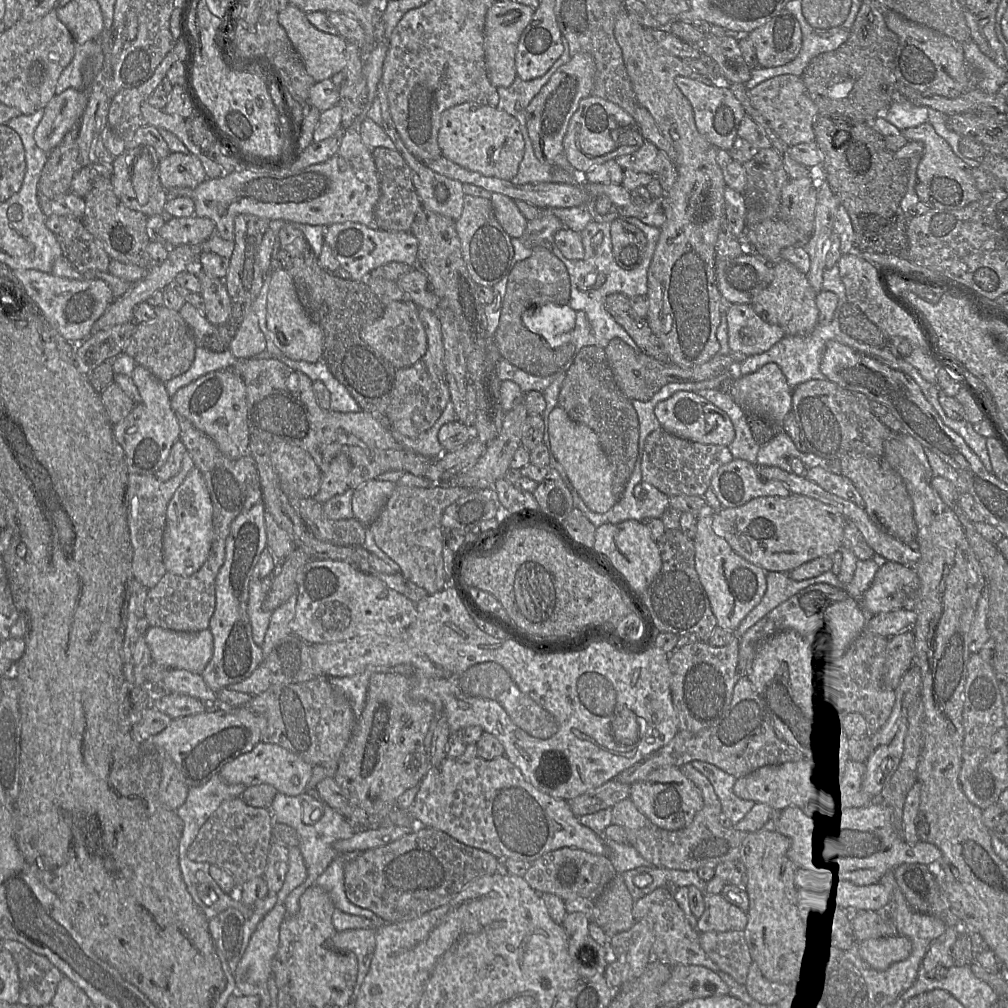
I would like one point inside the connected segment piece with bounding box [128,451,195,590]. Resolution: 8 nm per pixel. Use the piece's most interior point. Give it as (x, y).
(148, 498)

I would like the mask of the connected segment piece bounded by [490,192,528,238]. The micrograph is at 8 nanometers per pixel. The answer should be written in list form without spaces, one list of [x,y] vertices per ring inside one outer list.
[[[492,192],[490,198],[494,215],[511,238],[519,238],[523,235],[528,220],[521,214],[515,201],[510,197]]]

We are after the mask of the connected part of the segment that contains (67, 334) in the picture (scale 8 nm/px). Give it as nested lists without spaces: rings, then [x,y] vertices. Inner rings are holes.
[[[34,269],[12,271],[46,321],[73,344],[82,342],[91,334],[93,324],[114,300],[111,288],[102,279],[68,279]]]

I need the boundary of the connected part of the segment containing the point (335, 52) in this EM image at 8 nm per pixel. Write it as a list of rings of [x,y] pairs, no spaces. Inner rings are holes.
[[[290,3],[279,12],[278,22],[285,29],[293,47],[300,55],[307,73],[316,82],[331,79],[345,68],[347,40],[341,35],[331,35],[320,31],[309,22],[305,12]]]

